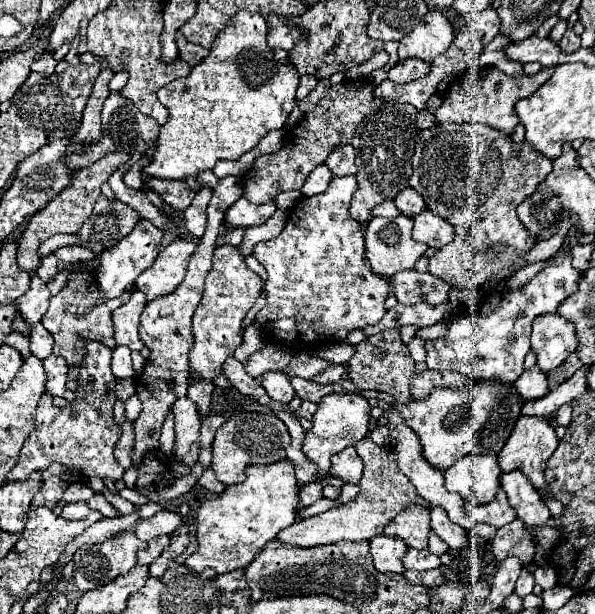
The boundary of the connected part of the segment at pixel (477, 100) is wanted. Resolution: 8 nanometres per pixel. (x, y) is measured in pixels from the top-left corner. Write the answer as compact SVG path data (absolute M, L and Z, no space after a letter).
M479 68L475 76L465 76L465 80L455 80L451 88L445 94L443 104L437 108L435 118L439 124L463 124L463 122L479 122L493 126L495 130L503 134L511 134L513 128L517 126L517 116L515 116L515 102L531 96L539 86L545 84L545 80L551 76L553 68L543 68L537 74L521 74L521 78L513 78L503 74L497 68Z

